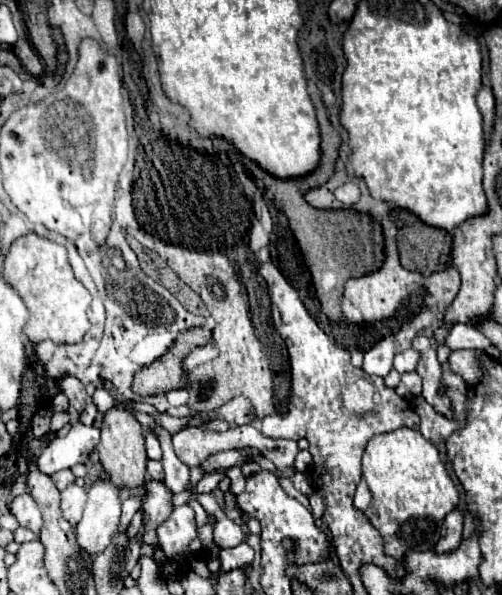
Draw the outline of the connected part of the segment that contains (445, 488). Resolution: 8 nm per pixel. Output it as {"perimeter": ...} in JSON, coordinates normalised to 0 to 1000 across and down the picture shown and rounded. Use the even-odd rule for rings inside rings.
{"perimeter":[[[801,718],[781,728],[745,731],[733,741],[705,849],[757,892],[769,933],[801,939],[813,926],[861,926],[876,906],[884,869],[912,842],[916,832],[876,775],[873,755],[837,724]]]}

